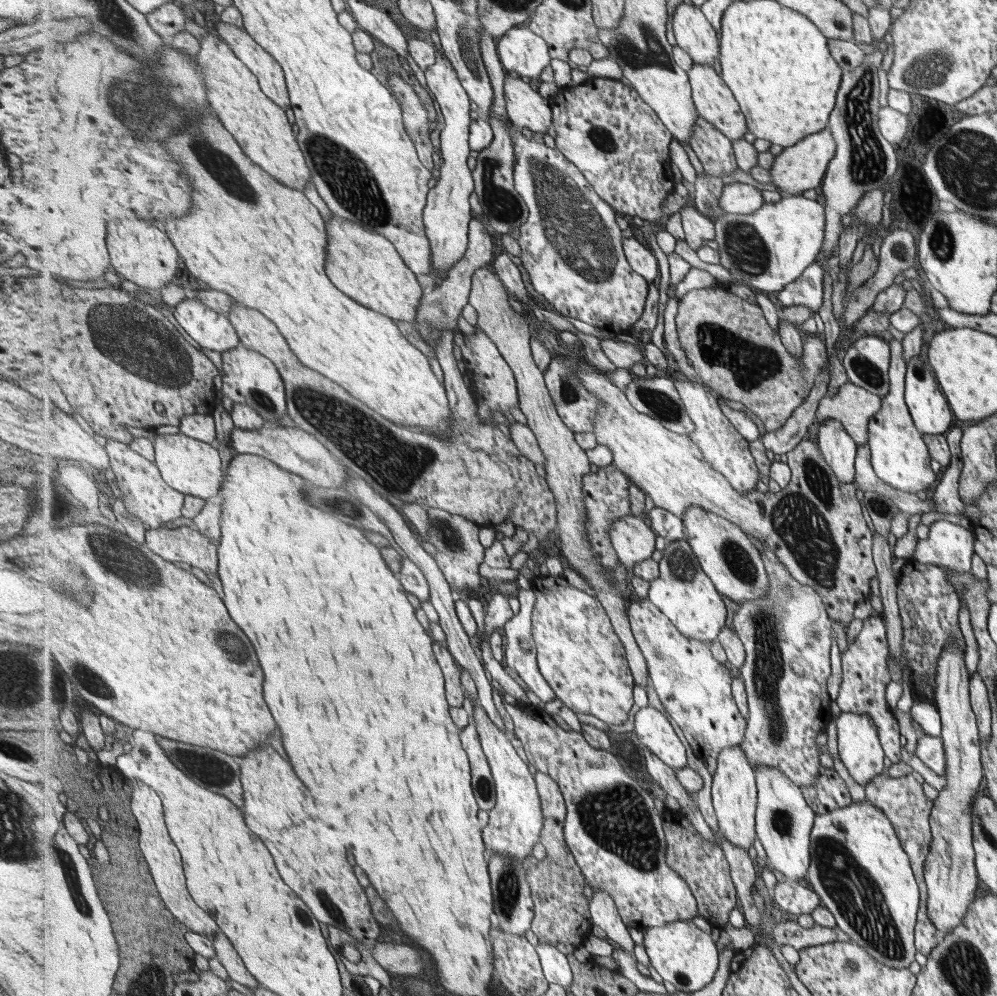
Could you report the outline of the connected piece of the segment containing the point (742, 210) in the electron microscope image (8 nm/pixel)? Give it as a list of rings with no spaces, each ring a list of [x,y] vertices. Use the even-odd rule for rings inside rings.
[[[744,183],[726,185],[720,203],[725,212],[733,214],[755,214],[767,205],[762,190]]]

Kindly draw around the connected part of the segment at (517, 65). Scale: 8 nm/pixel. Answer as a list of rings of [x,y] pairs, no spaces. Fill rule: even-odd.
[[[526,24],[499,38],[498,53],[506,71],[529,79],[540,78],[553,59],[550,44]]]

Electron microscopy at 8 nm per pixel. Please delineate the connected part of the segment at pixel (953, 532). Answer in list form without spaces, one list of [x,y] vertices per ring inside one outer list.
[[[945,520],[934,521],[928,526],[927,538],[918,539],[913,559],[962,574],[969,571],[973,541],[971,531]]]

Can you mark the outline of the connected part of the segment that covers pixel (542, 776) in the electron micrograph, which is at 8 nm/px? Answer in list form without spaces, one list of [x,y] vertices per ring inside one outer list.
[[[536,771],[535,775],[545,818],[541,844],[545,848],[546,857],[526,871],[535,902],[532,932],[539,940],[557,947],[565,955],[573,955],[579,946],[583,947],[593,928],[590,902],[585,898],[586,879],[565,839],[567,806],[563,803],[559,784],[543,772]]]

